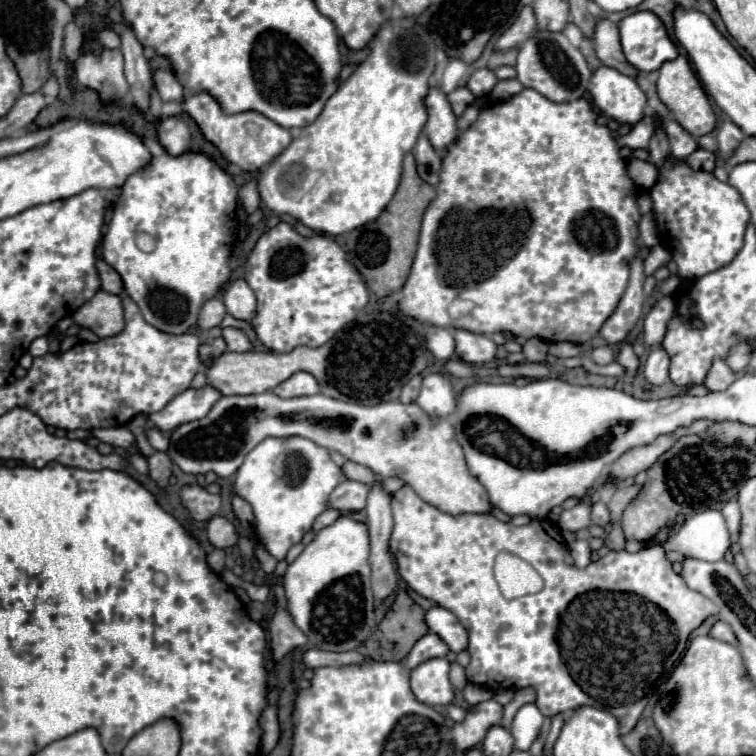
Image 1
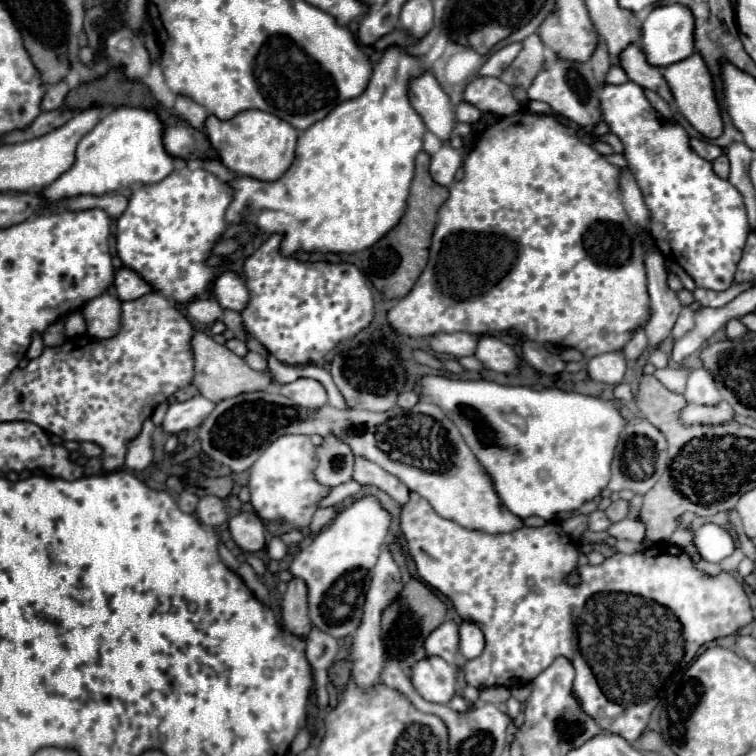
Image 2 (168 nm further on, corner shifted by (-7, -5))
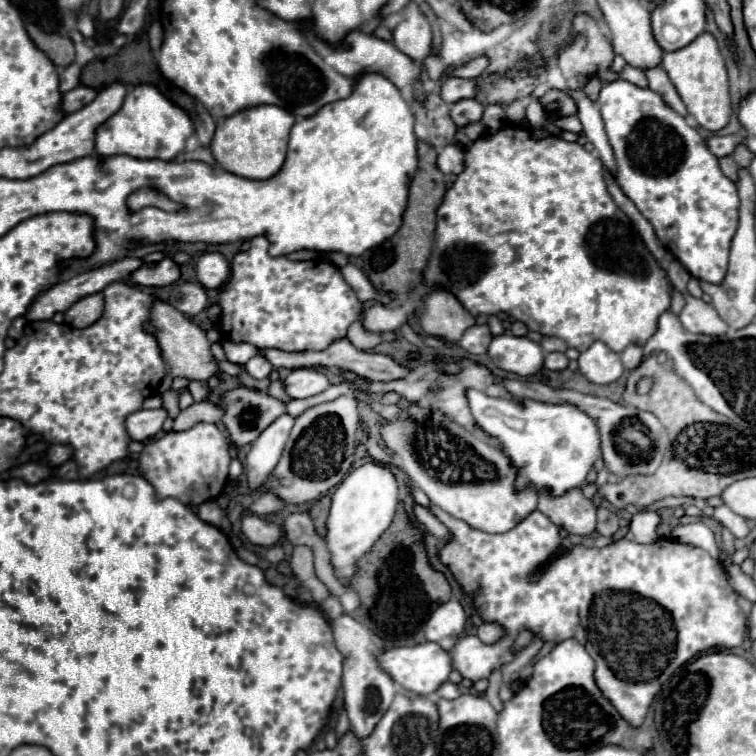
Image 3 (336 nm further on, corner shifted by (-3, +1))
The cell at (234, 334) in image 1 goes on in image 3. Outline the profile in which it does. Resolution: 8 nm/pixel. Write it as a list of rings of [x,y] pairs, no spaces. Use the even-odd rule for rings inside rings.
[[[253,356],[247,364],[245,364],[245,368],[247,368],[247,372],[253,376],[253,378],[257,378],[257,380],[263,380],[263,378],[269,378],[269,374],[273,372],[273,366],[269,364],[269,360],[265,358],[265,356]]]

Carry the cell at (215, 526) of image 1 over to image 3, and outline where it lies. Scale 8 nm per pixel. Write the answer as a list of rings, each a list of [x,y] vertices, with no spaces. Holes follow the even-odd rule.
[[[247,514],[243,518],[241,530],[251,544],[259,544],[259,546],[273,546],[281,538],[285,538],[285,532],[279,524],[269,522],[269,520],[255,516],[255,514]]]

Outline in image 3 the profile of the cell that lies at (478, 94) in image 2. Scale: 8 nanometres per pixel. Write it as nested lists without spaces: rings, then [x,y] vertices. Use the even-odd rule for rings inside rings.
[[[445,78],[441,82],[441,100],[445,104],[455,104],[463,98],[475,96],[475,80],[465,78]]]

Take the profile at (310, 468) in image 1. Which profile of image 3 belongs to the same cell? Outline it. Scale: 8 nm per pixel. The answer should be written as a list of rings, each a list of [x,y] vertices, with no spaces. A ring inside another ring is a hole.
[[[283,414],[271,426],[267,426],[267,430],[263,430],[259,438],[251,444],[245,464],[245,474],[251,490],[257,490],[273,474],[273,468],[283,454],[283,446],[287,444],[287,434],[291,432],[291,426],[293,416]]]

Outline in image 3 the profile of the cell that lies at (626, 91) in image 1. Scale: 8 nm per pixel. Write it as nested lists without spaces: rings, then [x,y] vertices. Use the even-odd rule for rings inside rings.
[[[621,78],[603,84],[597,104],[605,122],[609,144],[615,154],[617,182],[623,192],[653,224],[659,242],[673,252],[673,256],[689,270],[691,276],[707,282],[721,282],[723,274],[727,272],[731,238],[737,230],[739,196],[735,184],[721,172],[719,160],[711,154],[705,138],[693,126],[689,126],[683,116],[671,110],[659,94],[649,88],[639,88]]]

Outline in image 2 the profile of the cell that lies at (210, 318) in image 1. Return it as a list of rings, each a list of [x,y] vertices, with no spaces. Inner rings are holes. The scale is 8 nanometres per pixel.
[[[199,298],[199,300],[191,302],[191,304],[187,304],[187,316],[189,316],[191,320],[195,318],[197,322],[209,326],[209,324],[221,320],[223,308],[221,308],[219,302],[213,300],[213,298]]]

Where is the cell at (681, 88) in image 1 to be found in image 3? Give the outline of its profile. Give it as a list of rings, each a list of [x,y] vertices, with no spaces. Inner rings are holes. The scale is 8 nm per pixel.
[[[711,32],[699,34],[691,44],[687,44],[681,50],[675,52],[665,52],[661,68],[669,74],[671,82],[675,84],[681,100],[685,102],[687,110],[699,126],[707,130],[721,130],[727,126],[729,116],[731,116],[731,98],[729,98],[729,80],[727,80],[727,68],[725,68],[725,58],[721,56],[719,44]]]

